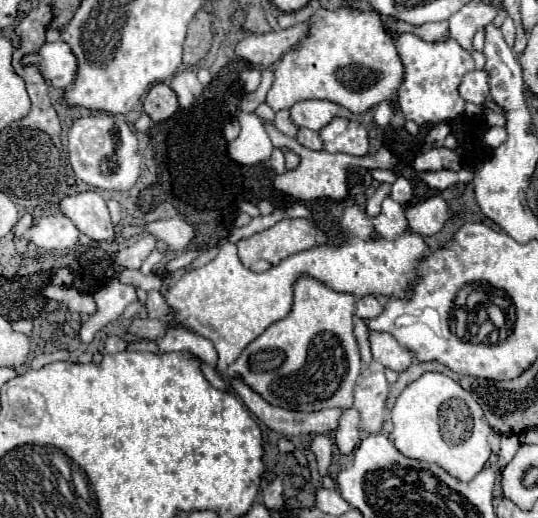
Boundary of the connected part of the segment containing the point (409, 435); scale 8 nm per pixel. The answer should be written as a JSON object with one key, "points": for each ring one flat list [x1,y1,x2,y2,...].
{"points":[[425,372,419,380,411,382,397,396,395,406,393,406,393,442,397,450,409,458,417,458,417,460,433,462,441,466,459,482,469,482,473,476,477,476,485,468,491,456,489,434,491,434,491,428,485,420,485,414,479,402,467,390,463,390,455,380,439,372]]}

